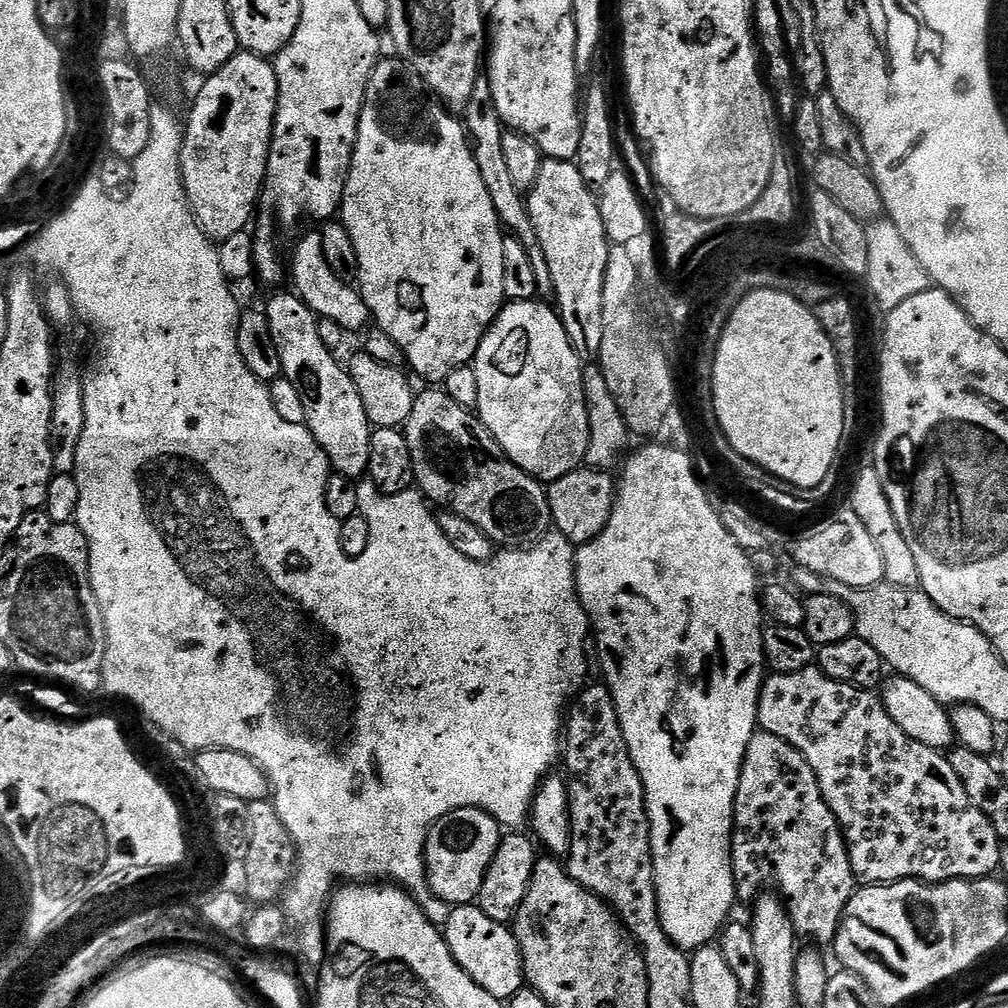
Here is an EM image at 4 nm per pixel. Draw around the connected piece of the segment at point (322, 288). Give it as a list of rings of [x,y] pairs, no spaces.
[[[319,231],[308,232],[296,244],[292,252],[292,268],[290,264],[291,287],[304,305],[315,312],[320,320],[338,322],[338,326],[345,333],[363,333],[370,324],[370,313],[366,302],[361,298],[359,291],[348,284],[334,270],[330,270],[330,262],[326,262],[326,254],[322,250],[322,238]]]

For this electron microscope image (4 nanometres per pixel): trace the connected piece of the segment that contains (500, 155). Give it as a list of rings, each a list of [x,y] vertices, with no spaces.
[[[487,78],[477,79],[474,94],[470,94],[470,102],[462,113],[463,123],[466,125],[468,142],[472,146],[474,162],[478,162],[478,174],[482,174],[482,182],[486,182],[486,194],[490,194],[490,202],[498,214],[501,225],[507,235],[518,238],[530,258],[534,269],[534,278],[538,282],[538,293],[541,297],[555,297],[554,282],[550,278],[550,262],[546,262],[546,254],[542,250],[542,242],[538,242],[538,230],[534,230],[534,222],[530,218],[530,210],[525,193],[514,186],[506,157],[502,150],[502,138],[506,131],[498,114],[498,106],[494,106],[494,94],[490,90]]]

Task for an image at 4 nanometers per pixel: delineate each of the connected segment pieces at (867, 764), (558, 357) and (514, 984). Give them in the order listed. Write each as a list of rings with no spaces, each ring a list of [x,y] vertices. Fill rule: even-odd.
[[[818,666],[797,672],[769,675],[760,692],[758,724],[761,729],[794,746],[814,770],[822,796],[840,824],[850,854],[850,866],[861,885],[897,884],[899,880],[923,880],[945,884],[947,880],[983,880],[1000,867],[1002,841],[994,826],[970,802],[962,778],[954,774],[943,751],[914,742],[886,710],[875,691],[834,682]]]
[[[539,299],[505,303],[496,321],[488,327],[488,333],[480,340],[474,367],[478,374],[475,411],[500,449],[521,470],[541,482],[551,482],[567,472],[577,471],[587,454],[590,438],[590,418],[584,400],[585,365],[566,334],[566,326],[562,326],[559,311],[551,303]],[[564,380],[572,380],[572,392]]]
[[[475,903],[461,904],[449,911],[448,920],[443,924],[442,931],[445,942],[450,946],[450,954],[454,954],[454,962],[458,962],[458,966],[462,966],[462,970],[466,970],[470,979],[478,986],[482,986],[486,994],[507,1002],[514,994],[518,994],[520,988],[525,987],[522,954],[516,941],[516,935],[513,934],[508,924],[494,922],[494,918],[486,915]]]

